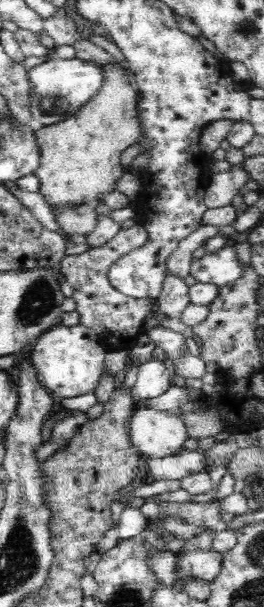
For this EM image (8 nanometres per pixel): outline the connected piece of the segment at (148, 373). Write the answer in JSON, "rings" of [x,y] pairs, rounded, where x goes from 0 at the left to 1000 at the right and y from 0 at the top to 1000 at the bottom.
{"rings":[[[572,591],[523,606],[523,624],[496,641],[500,654],[534,667],[545,657],[583,657],[648,638],[640,611],[621,596]]]}

